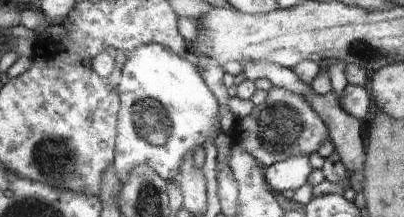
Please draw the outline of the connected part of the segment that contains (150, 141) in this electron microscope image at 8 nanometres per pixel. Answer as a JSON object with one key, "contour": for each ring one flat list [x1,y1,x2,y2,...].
{"contour":[[155,43,138,46,122,66,120,82,115,89,119,97,119,110,115,156,111,165,121,181,120,189,133,168,144,164,150,166,164,181,175,181,185,156,194,155,209,136,217,136,222,132,218,120,218,100,202,80,194,60,178,57,169,47]]}

